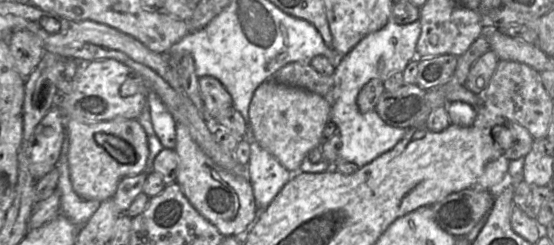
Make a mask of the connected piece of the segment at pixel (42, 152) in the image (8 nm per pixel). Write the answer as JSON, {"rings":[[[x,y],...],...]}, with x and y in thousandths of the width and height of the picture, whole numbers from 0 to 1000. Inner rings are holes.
{"rings":[[[94,433],[63,522],[52,624],[52,690],[70,735],[101,686],[117,555],[117,465]]]}

